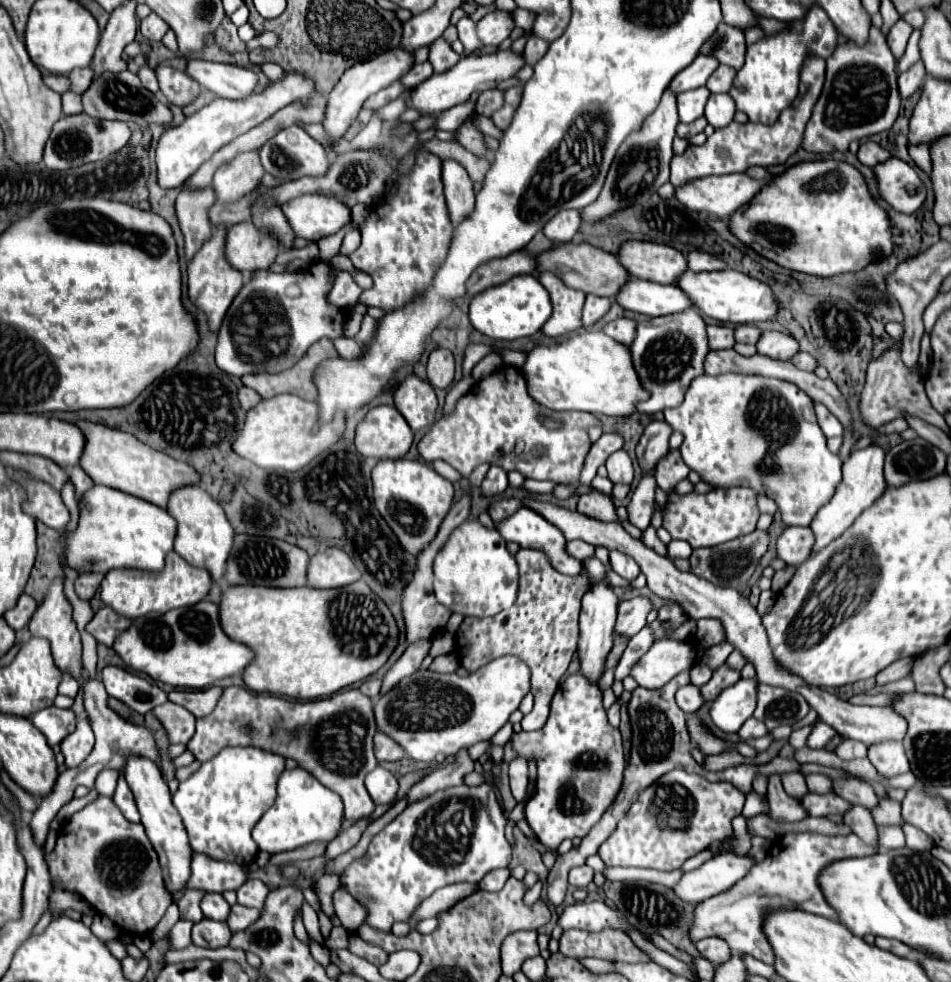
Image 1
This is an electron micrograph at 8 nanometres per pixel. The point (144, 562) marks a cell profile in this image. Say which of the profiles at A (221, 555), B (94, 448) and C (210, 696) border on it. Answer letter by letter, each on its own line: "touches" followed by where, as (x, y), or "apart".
A: touches (176, 527)
B: touches (132, 494)
C: apart

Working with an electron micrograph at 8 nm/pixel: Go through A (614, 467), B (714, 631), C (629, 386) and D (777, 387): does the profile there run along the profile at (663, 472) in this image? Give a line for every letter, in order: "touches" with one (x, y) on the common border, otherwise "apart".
A: apart
B: apart
C: apart
D: touches (683, 460)

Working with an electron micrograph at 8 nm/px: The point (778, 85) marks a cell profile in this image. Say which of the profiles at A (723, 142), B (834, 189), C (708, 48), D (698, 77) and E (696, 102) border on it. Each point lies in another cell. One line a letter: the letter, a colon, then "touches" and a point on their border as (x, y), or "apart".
A: touches (796, 95)
B: apart
C: touches (744, 57)
D: apart
E: apart

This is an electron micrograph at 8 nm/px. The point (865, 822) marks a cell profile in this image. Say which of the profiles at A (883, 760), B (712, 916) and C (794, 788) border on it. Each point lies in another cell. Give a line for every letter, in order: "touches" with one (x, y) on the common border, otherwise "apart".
A: apart
B: touches (864, 839)
C: apart

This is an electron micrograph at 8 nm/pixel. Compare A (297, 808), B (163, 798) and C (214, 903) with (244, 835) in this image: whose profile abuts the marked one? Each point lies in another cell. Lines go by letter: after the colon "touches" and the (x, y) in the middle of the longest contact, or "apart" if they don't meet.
A: touches (265, 810)
B: touches (182, 823)
C: apart

